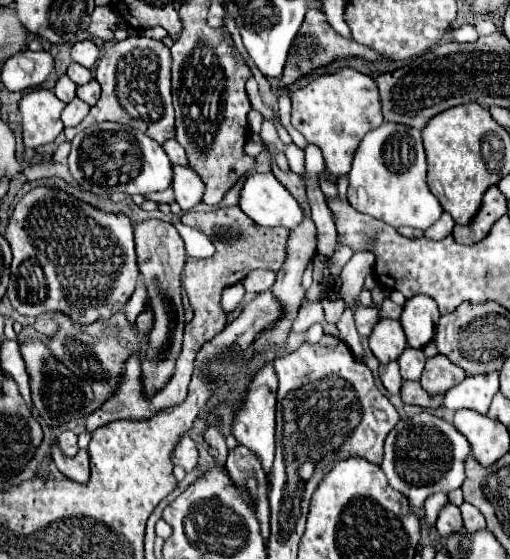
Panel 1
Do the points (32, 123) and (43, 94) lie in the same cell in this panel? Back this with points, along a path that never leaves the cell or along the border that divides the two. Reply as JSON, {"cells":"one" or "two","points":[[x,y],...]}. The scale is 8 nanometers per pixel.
{"cells":"one","points":[[29,117]]}

